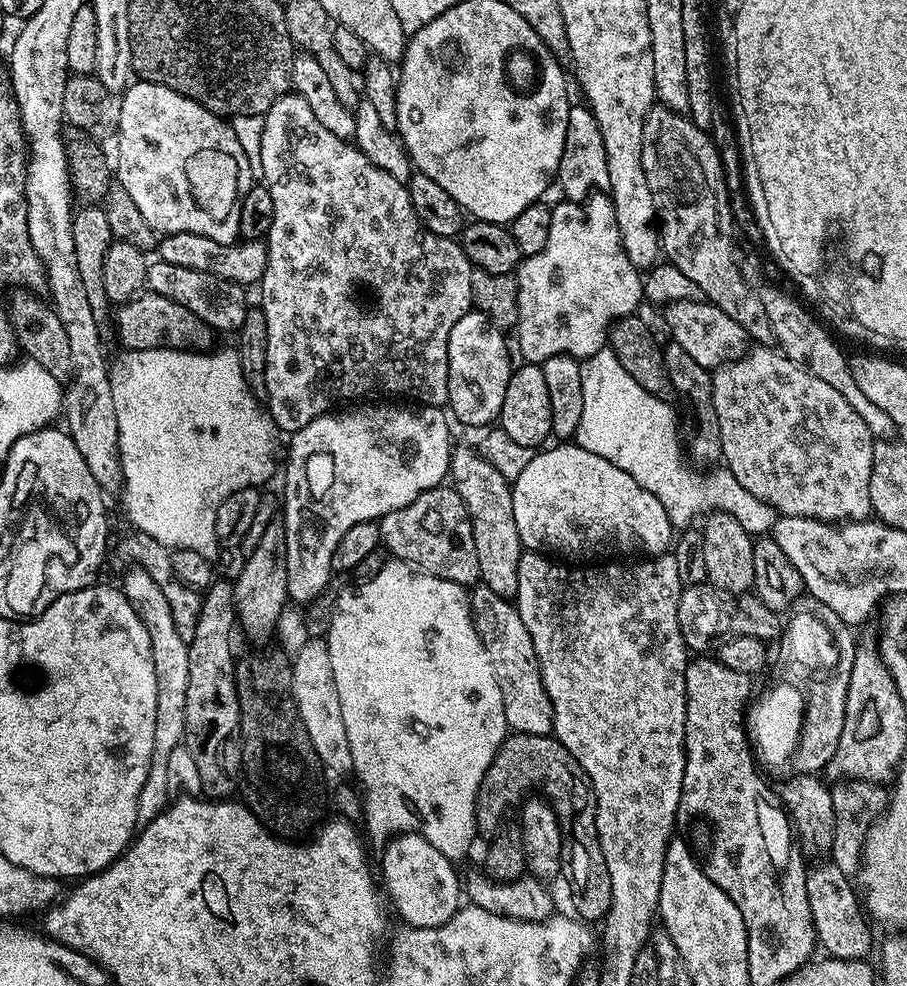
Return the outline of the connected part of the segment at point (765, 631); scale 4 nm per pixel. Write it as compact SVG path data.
M690 584L681 591L678 602L678 626L685 648L696 654L708 654L718 650L726 642L743 636L753 636L772 642L781 635L781 613L770 610L755 594L737 594L715 588L713 584Z

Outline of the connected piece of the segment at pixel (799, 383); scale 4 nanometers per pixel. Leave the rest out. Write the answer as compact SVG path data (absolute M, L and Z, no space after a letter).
M756 350L740 368L728 368L713 375L713 408L721 431L723 463L750 494L769 501L777 513L805 516L811 520L851 522L872 512L870 476L874 437L866 422L834 390L807 367L796 364L776 350Z

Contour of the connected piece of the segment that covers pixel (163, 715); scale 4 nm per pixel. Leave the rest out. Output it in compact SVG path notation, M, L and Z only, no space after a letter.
M139 570L131 571L122 591L124 597L136 607L141 622L150 636L150 658L154 662L154 682L158 685L156 695L156 717L154 718L154 750L150 758L150 770L146 774L146 782L142 786L142 794L134 801L138 806L137 825L143 826L152 821L159 812L163 812L170 803L170 793L173 791L168 777L170 750L180 744L184 738L184 723L186 722L186 686L190 678L190 658L188 646L180 639L171 617L170 602L161 588L161 583L155 577Z

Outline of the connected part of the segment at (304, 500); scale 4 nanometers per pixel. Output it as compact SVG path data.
M380 402L375 406L377 408L358 408L362 406L356 406L353 412L340 412L337 411L335 414L325 414L323 416L319 416L314 422L310 422L304 427L302 430L298 430L297 432L291 433L290 440L292 440L292 445L288 448L288 469L284 472L284 500L282 496L282 519L284 521L284 525L286 526L286 570L288 571L288 600L291 603L296 604L308 604L311 605L313 601L315 601L317 596L325 595L326 589L324 588L328 584L328 576L331 577L333 575L332 570L332 559L334 558L334 550L338 550L338 542L342 542L342 534L346 534L346 530L350 530L350 526L358 526L358 522L376 522L379 521L380 517L385 516L386 514L390 514L394 510L402 510L402 506L410 506L410 502L414 502L414 498L418 498L422 495L426 490L430 490L431 488L441 487L445 483L446 476L444 476L440 472L436 472L436 468L432 465L432 460L441 460L444 463L444 466L451 465L452 463L452 450L454 447L453 441L450 442L444 436L439 436L439 432L444 432L448 428L448 420L449 417L445 415L443 416L443 411L440 408L430 408L427 406L408 406L412 408L399 408L399 403L396 402Z

